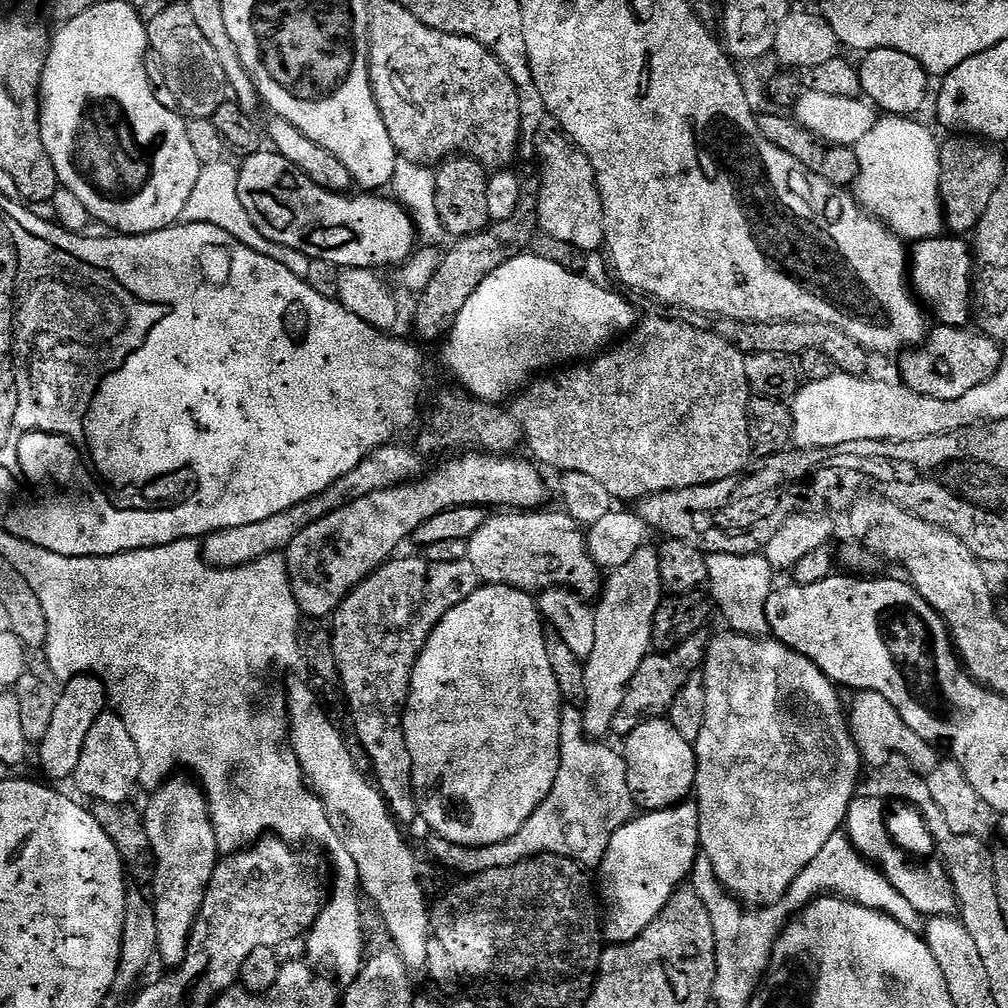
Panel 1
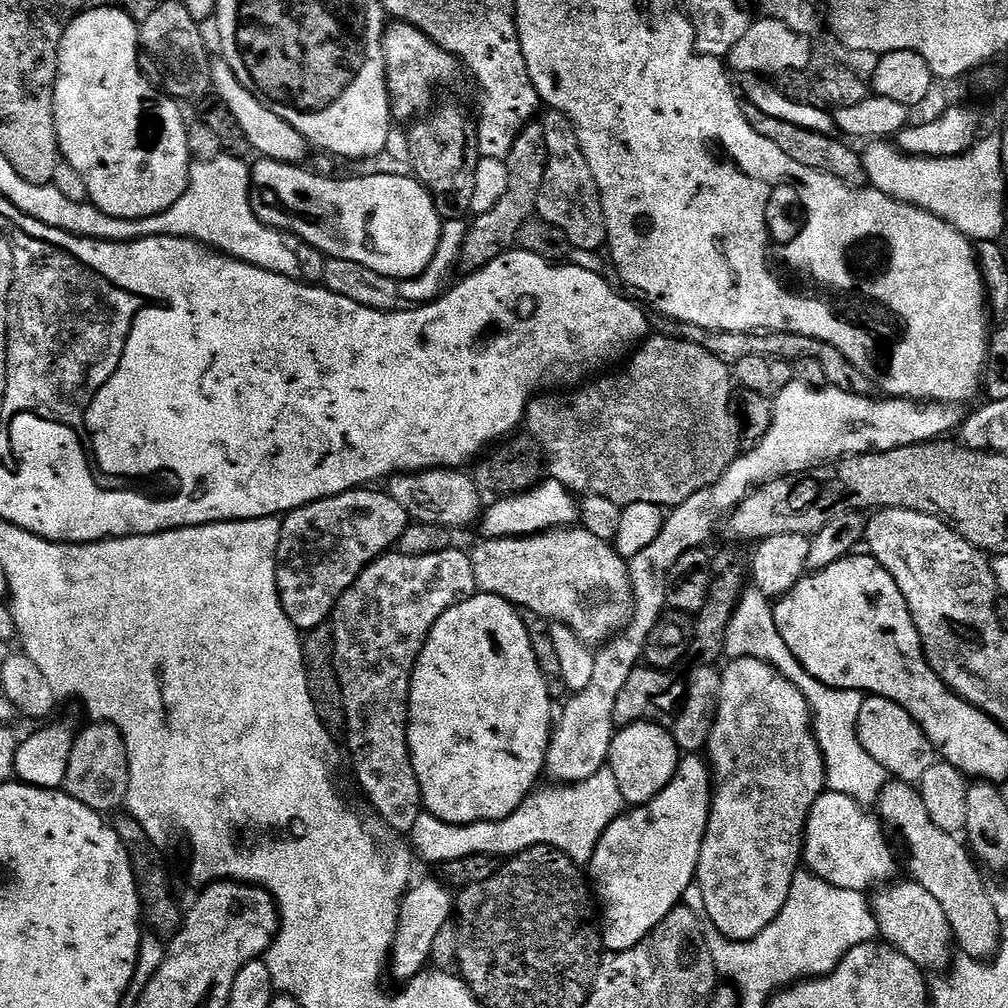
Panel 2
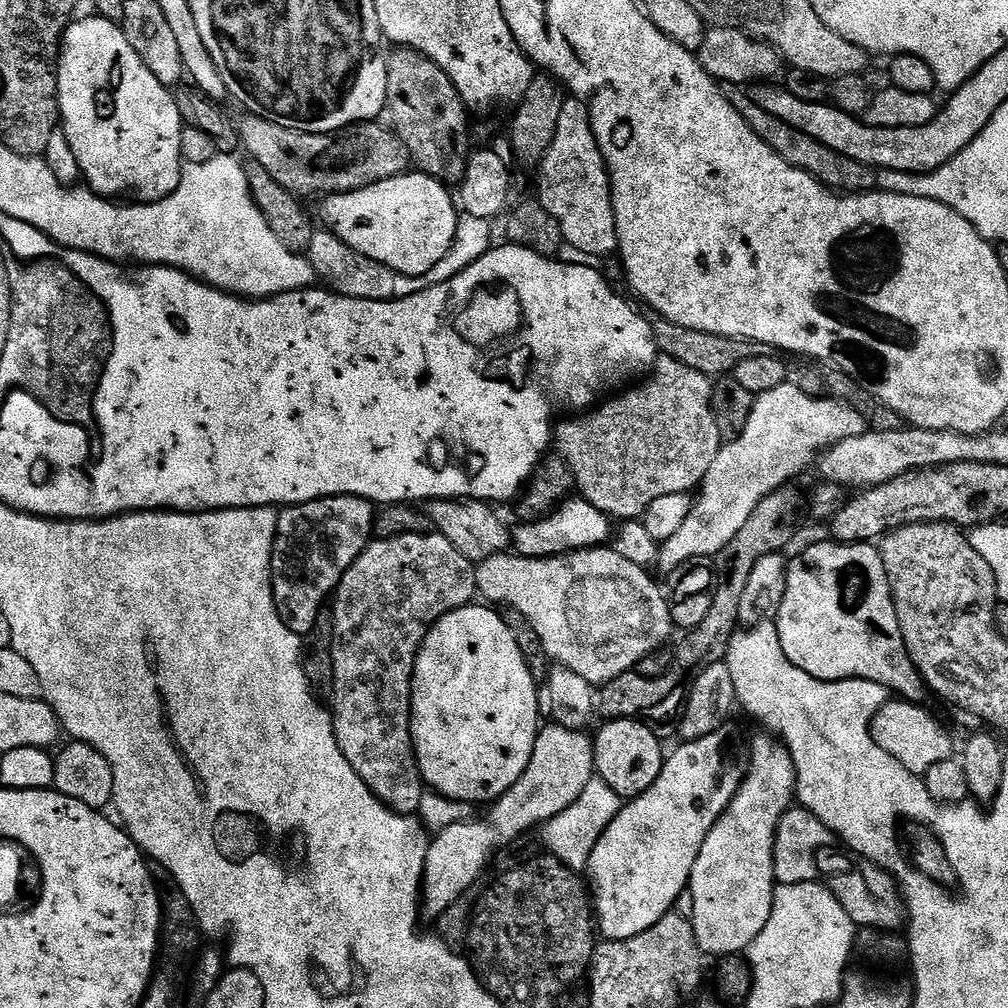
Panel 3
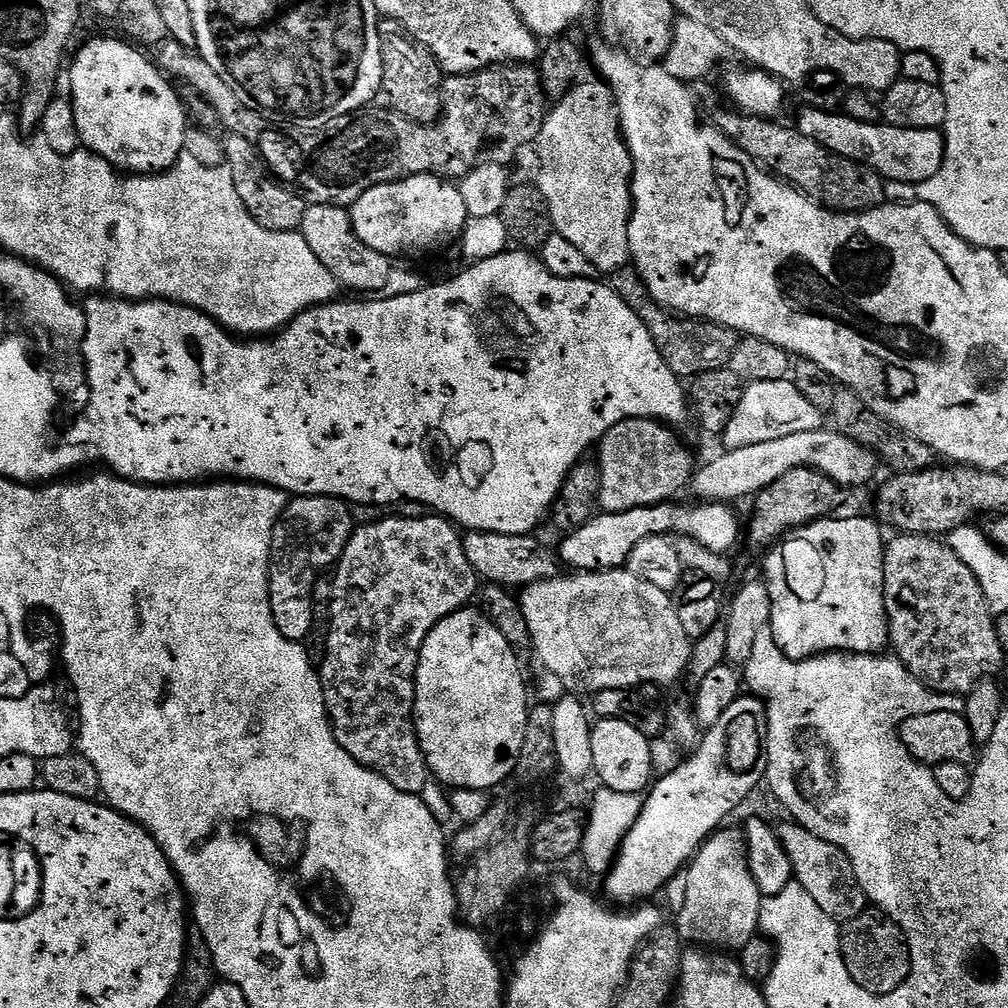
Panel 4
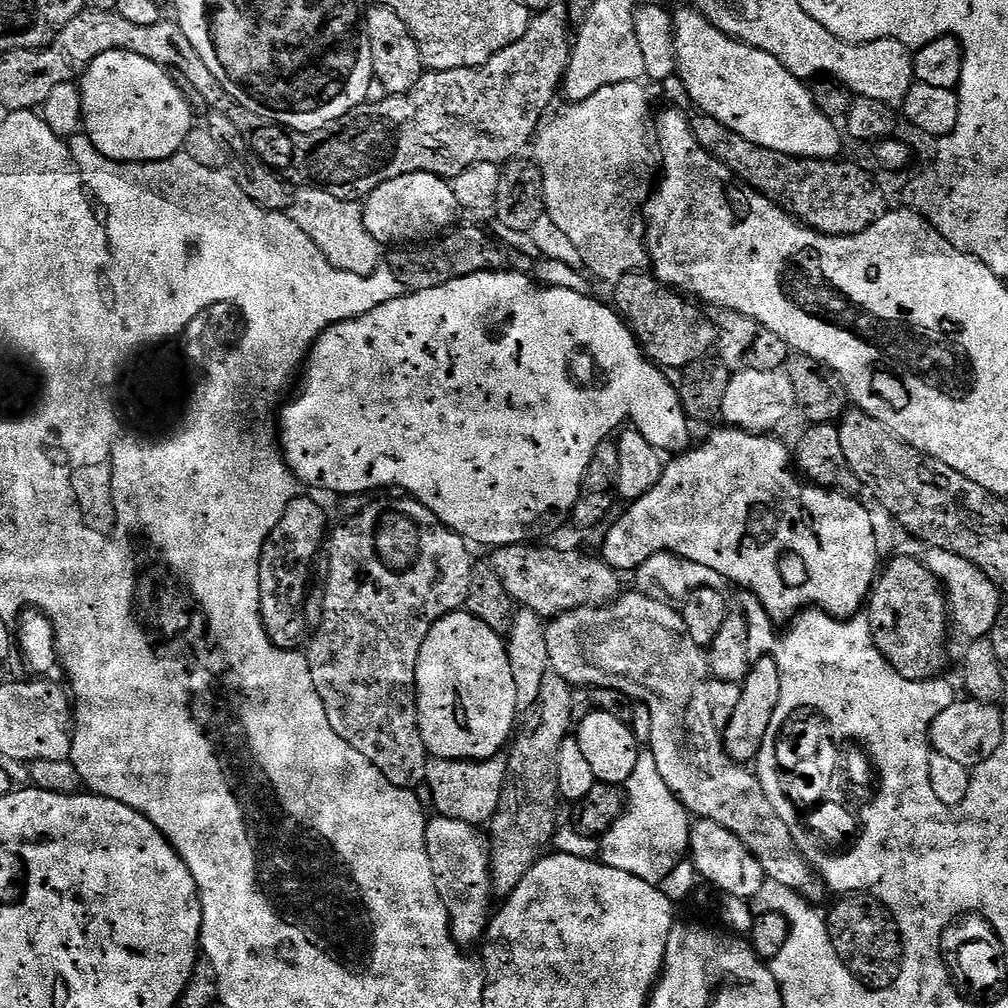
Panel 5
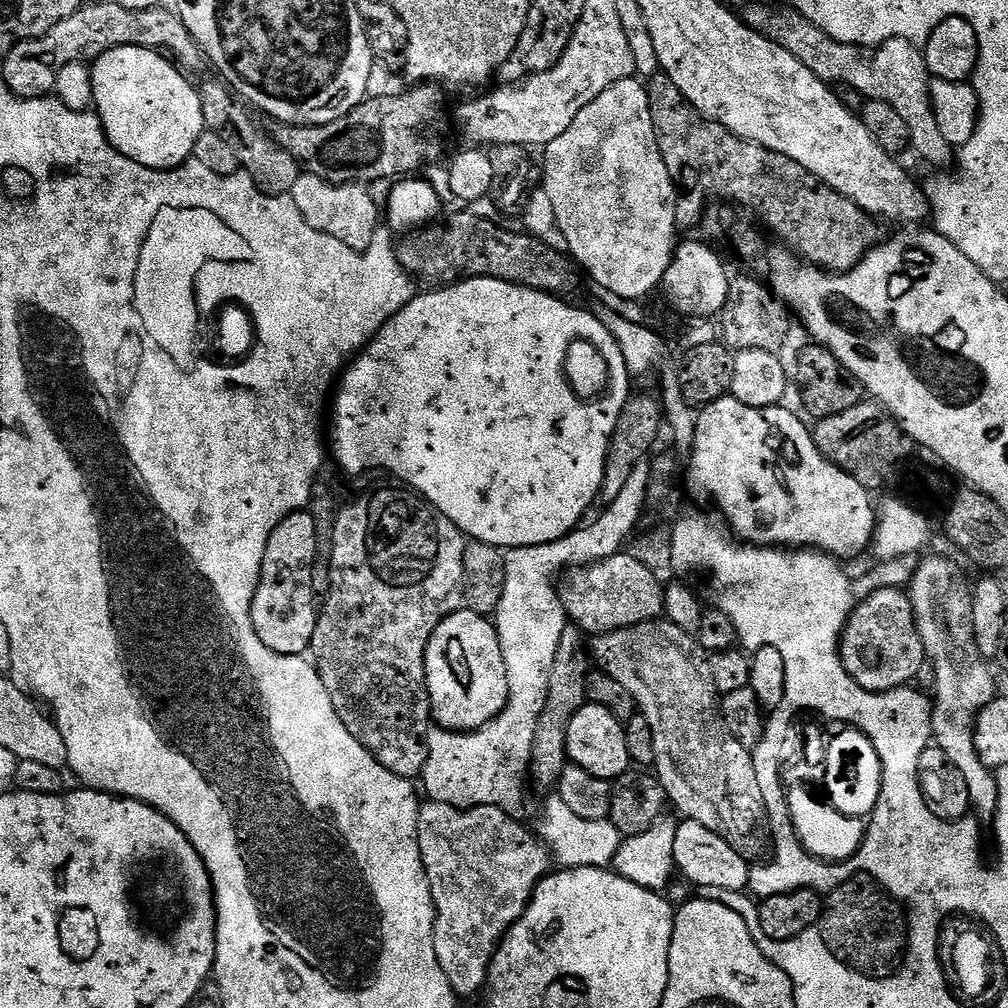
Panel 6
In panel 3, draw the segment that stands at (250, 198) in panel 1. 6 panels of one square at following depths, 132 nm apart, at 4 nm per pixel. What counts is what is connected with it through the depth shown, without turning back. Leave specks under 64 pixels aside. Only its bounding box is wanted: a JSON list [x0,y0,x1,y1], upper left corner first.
[320,170,458,277]

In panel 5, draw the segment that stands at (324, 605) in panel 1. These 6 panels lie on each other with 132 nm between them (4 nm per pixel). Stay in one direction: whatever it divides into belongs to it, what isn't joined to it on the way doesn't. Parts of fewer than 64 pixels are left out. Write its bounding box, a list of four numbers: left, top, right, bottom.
[260,494,330,650]

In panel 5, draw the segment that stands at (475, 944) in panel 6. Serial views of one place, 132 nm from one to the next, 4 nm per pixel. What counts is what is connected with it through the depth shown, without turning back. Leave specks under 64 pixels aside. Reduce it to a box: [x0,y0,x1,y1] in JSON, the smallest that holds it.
[426,815,494,946]

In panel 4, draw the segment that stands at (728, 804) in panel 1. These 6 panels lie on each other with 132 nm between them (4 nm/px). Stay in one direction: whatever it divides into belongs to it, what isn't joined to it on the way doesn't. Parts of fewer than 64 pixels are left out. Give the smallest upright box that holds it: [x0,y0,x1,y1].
[675,830,762,950]

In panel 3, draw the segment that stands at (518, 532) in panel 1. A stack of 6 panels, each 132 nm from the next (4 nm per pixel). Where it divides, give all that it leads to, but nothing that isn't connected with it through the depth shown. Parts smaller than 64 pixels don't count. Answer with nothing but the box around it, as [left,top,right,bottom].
[475,546,674,686]

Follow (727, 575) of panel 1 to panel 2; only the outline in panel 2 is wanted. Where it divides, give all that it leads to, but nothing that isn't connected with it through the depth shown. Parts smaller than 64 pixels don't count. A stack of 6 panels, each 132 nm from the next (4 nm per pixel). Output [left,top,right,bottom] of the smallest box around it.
[724,590,889,806]

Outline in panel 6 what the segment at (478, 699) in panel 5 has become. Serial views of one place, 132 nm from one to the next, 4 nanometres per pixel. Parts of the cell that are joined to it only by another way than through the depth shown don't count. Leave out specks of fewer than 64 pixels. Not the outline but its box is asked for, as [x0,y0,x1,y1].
[426,612,508,732]

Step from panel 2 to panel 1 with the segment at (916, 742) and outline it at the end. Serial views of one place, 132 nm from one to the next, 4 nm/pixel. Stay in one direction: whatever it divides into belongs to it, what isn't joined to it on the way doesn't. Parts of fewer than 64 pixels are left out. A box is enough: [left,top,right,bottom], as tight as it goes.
[847,692,942,778]

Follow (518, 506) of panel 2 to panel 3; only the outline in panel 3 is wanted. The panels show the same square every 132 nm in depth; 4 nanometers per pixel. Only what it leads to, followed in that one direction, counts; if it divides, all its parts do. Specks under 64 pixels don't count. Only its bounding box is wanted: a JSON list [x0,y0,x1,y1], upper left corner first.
[512,498,614,558]

